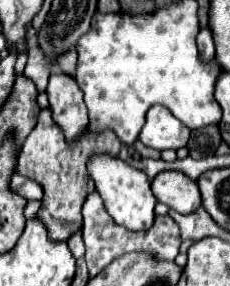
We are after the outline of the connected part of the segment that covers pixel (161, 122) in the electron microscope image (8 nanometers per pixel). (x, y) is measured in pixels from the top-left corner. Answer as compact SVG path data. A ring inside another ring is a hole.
M153 106L147 112L147 122L139 140L155 150L179 150L187 144L189 130L185 130L185 126L165 106Z

